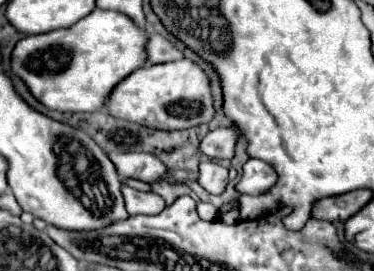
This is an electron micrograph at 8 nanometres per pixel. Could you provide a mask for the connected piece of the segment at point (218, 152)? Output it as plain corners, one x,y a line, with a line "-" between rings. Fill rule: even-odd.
215,129
201,141
201,153
209,159
231,159
235,151
239,131
237,129

